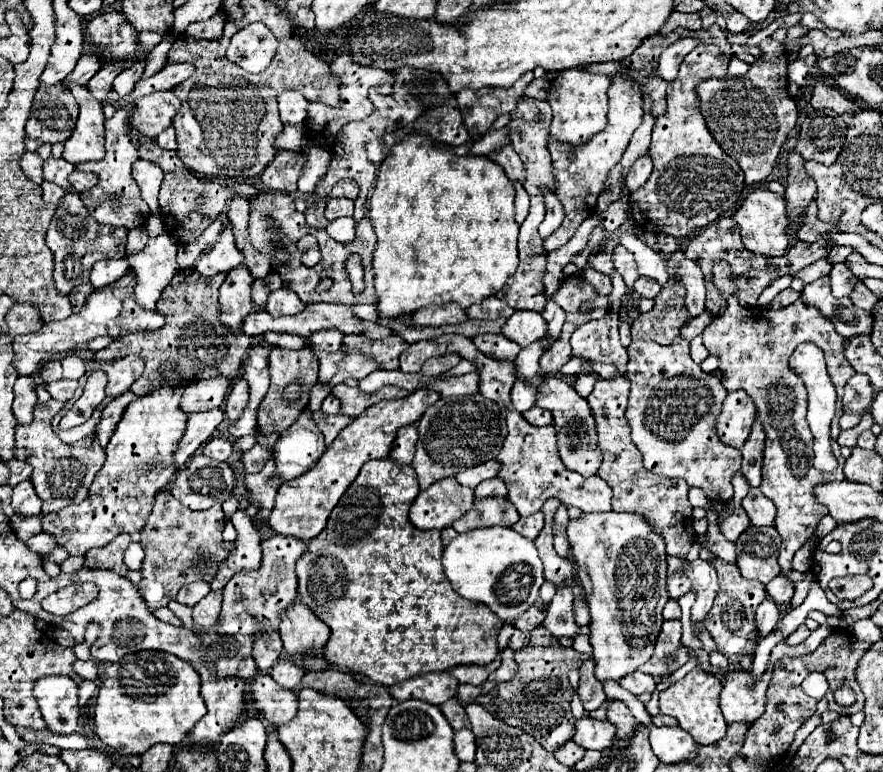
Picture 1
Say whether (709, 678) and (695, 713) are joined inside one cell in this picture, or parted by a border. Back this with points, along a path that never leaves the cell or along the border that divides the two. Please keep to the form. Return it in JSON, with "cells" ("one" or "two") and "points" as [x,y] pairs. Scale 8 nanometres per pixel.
{"cells":"one","points":[[699,691]]}

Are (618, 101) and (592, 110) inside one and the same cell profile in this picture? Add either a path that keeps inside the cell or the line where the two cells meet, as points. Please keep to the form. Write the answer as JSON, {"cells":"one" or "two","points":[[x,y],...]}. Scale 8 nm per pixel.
{"cells":"two","points":[[552,138],[572,146],[583,146],[592,139],[592,136],[598,135],[603,131],[608,125],[608,90],[612,78]]}

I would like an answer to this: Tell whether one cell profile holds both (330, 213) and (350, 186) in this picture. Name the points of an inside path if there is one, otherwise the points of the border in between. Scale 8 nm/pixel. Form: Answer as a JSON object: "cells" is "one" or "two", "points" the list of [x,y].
{"cells":"two","points":[[330,196],[333,196],[334,198],[346,197],[347,199],[352,199],[354,202]]}

